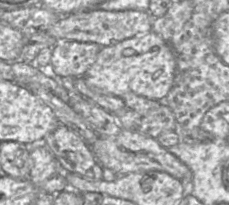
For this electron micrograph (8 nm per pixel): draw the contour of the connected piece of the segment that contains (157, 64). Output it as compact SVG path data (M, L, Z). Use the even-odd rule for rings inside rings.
M153 30L136 35L116 44L101 47L95 63L84 75L87 85L99 92L120 98L134 93L151 100L164 102L171 90L176 73L176 57L170 46ZM125 49L132 49L133 54L125 56Z

